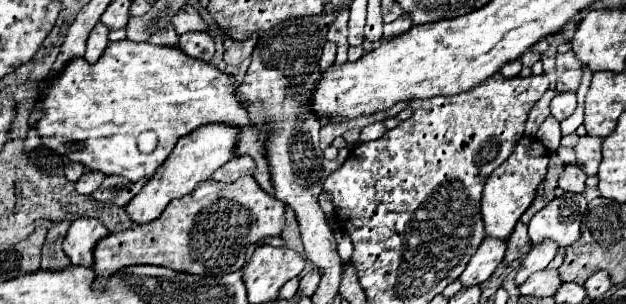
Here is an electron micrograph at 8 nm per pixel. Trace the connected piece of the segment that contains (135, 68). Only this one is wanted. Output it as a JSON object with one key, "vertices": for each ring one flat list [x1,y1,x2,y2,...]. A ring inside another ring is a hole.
{"vertices":[[130,40,110,42,96,64,84,58,72,58,56,76,40,82,36,104,40,106,42,118,34,128,46,148,70,156,72,162,136,182,156,172,180,136,208,122,234,122,244,128,236,154,248,154,256,160,258,168,254,178,272,194,262,138,254,132,234,92,232,76,216,70,208,62,186,56,180,48],[146,130,158,134,158,146,150,154,140,152,136,144,138,136]]}

